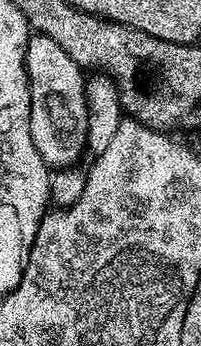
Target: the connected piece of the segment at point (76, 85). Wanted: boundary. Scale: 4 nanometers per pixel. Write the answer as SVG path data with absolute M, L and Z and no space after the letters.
M42 33L30 36L25 48L25 70L29 80L29 122L35 151L39 151L50 170L76 166L77 156L87 149L86 74L55 39L47 39Z

